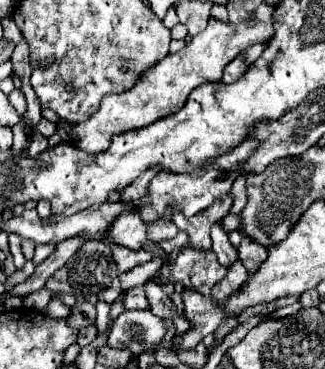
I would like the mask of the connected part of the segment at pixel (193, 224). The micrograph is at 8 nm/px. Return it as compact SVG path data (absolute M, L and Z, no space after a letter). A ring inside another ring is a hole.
M223 196L219 200L215 200L215 204L211 204L207 210L201 210L199 214L191 216L191 218L183 218L181 214L173 214L173 222L177 224L179 230L185 230L189 236L189 248L195 250L211 250L211 236L209 230L215 222L221 222L221 218L227 214L231 206L231 198Z

